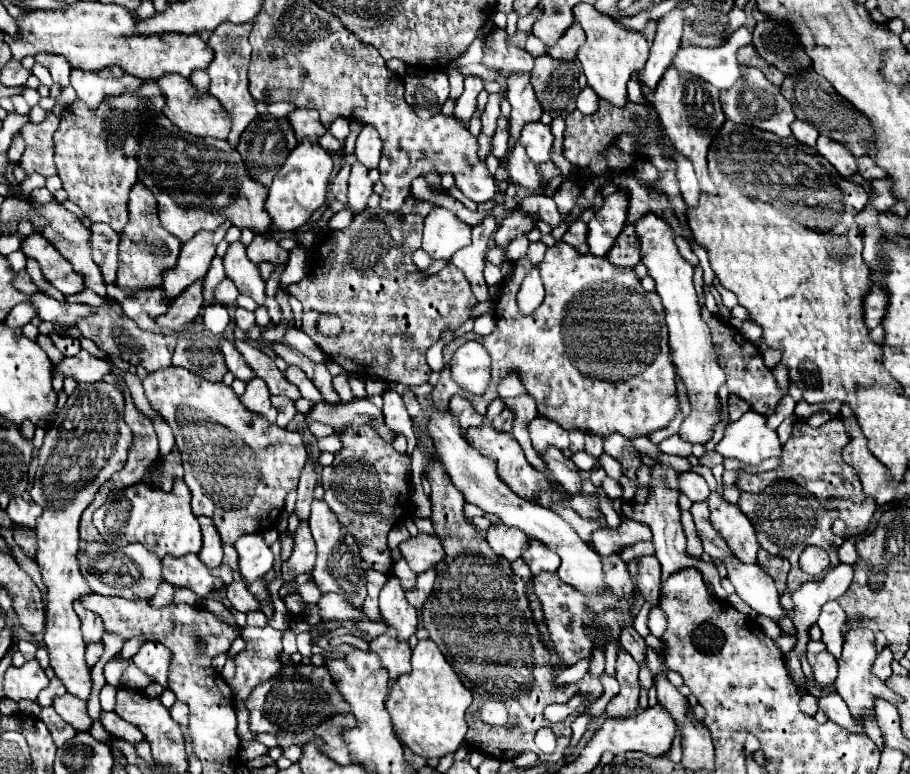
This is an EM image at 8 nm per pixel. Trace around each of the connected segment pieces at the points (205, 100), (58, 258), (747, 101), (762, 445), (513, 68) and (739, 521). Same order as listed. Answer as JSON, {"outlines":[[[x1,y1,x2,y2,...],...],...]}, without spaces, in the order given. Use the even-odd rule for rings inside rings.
{"outlines":[[[165,74,161,76,161,80,157,80,157,84,161,86,163,94,167,96,167,104,165,104,165,116,179,126,179,130,191,134,191,136,211,136,211,138,219,138,225,140,231,128,231,120,229,116,225,116,225,108,221,108,221,104,217,104,215,96,209,96,209,92,197,92,195,84,191,80,185,80,183,76,177,74]],[[39,232,27,236,21,242,21,252,33,258,43,268,43,276,63,294,77,294,83,290,83,280,73,272,71,264,55,250,55,246]],[[743,68,741,80,733,88,723,90,719,100,721,100,721,106,723,106,727,120,731,120,735,124,755,126,755,128,773,132,777,136,791,136,789,126,795,120,795,112,791,108,791,102,787,98,783,98,781,88,771,84,759,68]],[[753,410,745,412,737,422,729,422,723,440,715,446,725,458,737,458,743,464,757,466,765,458,781,454,781,442,775,430,765,426,765,418]],[[495,30,485,40,483,66,502,76,509,76,513,72,530,72,534,67,534,58,527,50,505,42,505,30]],[[711,492,709,500,711,524,721,532,727,546,741,562,755,562,759,552,759,542,749,518,739,510,739,506,725,502,717,492]]]}

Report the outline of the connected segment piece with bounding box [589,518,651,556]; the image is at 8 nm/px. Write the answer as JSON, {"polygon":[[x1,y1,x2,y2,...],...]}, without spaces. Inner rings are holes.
{"polygon":[[623,518,617,528,607,526,603,530,593,532,589,546,599,556,613,556,613,554,619,554,625,546,631,546,639,540,651,540,649,526]]}

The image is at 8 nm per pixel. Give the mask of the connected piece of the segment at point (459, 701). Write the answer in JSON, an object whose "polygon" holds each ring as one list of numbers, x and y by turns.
{"polygon":[[419,640,413,648,413,670,397,678,387,700,387,712,393,720,395,734,415,754,423,758,441,758,463,744,467,734,465,712,471,702,473,694,463,686,437,644,433,640]]}

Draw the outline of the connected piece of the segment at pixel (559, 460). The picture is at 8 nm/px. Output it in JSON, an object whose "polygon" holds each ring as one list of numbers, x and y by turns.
{"polygon":[[549,448,545,456,541,456,549,470,555,474,557,482,565,488,569,494,581,494,581,470,575,466,571,458,565,458,563,452,557,448]]}

